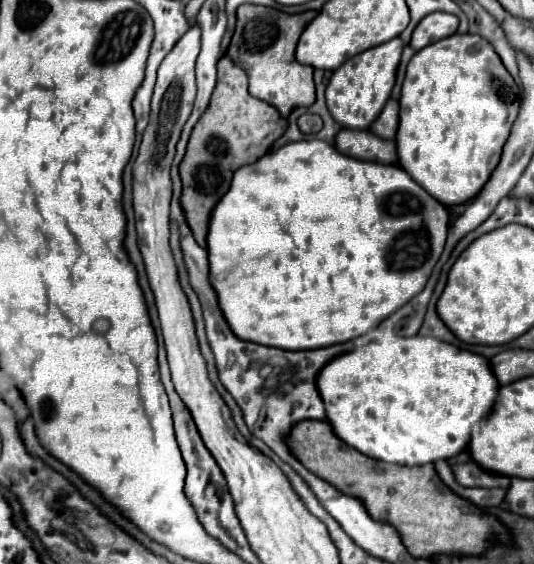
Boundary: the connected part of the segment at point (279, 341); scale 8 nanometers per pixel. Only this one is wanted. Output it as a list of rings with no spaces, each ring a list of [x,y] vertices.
[[[311,139],[311,141],[297,141],[287,143],[285,147],[261,157],[253,165],[245,165],[237,169],[233,175],[233,183],[221,203],[215,205],[211,221],[209,221],[209,235],[207,235],[207,253],[209,253],[209,279],[219,295],[219,305],[223,309],[223,315],[231,327],[231,331],[243,339],[253,341],[269,347],[279,347],[287,351],[299,351],[299,349],[319,349],[329,347],[335,343],[351,341],[369,329],[377,327],[383,319],[393,315],[399,307],[409,303],[421,289],[425,287],[433,265],[437,263],[445,239],[447,239],[447,221],[449,213],[443,203],[439,203],[435,197],[431,197],[421,185],[417,185],[409,173],[397,165],[381,165],[371,161],[359,161],[353,157],[347,157],[339,153],[335,147],[331,147],[325,141]]]

